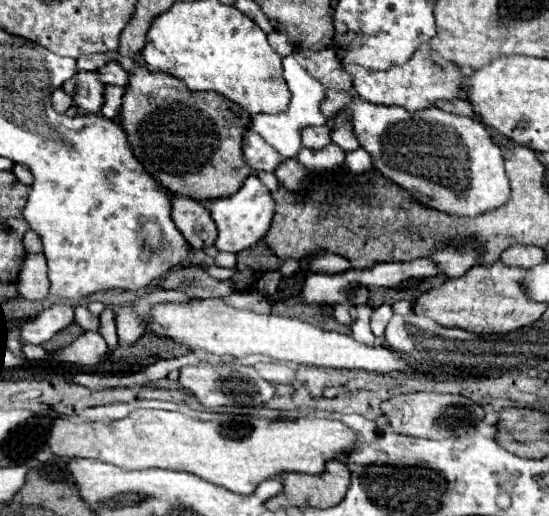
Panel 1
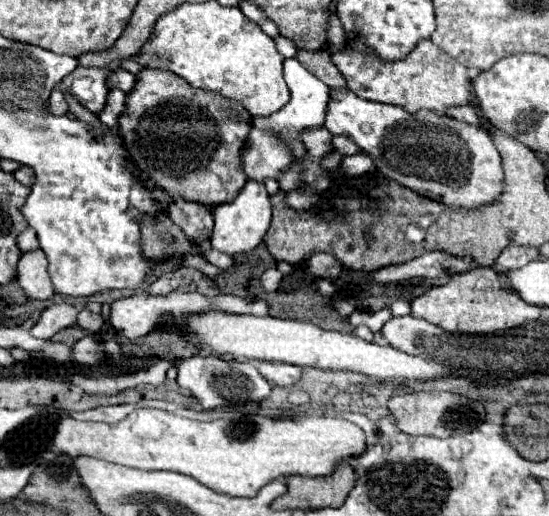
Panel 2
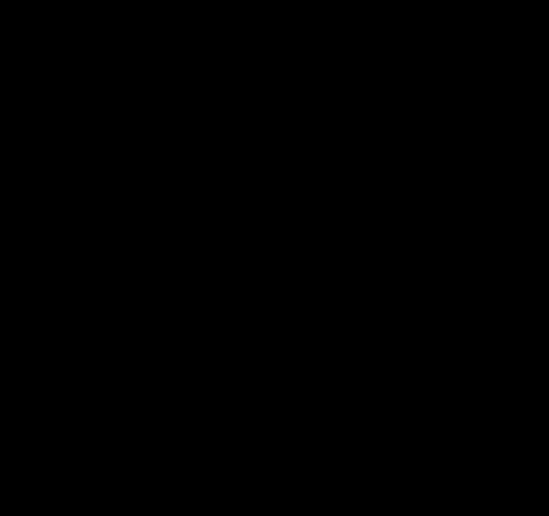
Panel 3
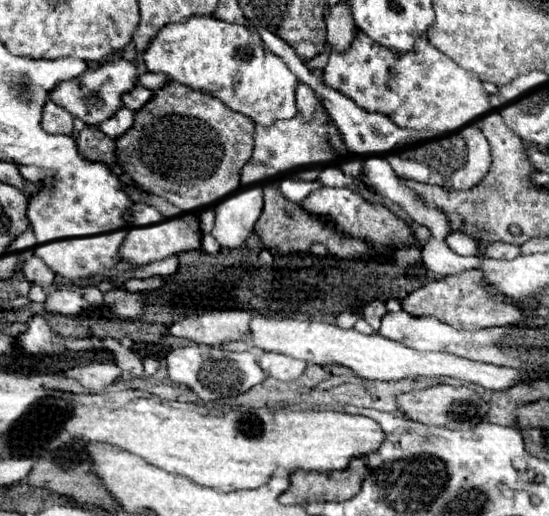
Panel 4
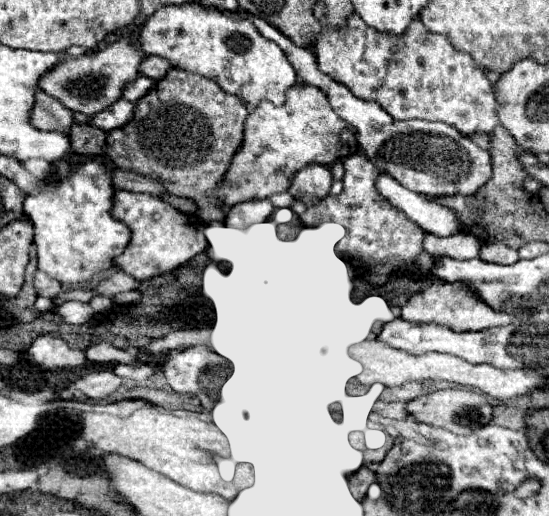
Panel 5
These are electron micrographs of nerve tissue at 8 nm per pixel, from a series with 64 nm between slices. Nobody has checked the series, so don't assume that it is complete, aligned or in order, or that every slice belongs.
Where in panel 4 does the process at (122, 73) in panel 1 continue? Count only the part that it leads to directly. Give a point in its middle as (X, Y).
(135, 100)

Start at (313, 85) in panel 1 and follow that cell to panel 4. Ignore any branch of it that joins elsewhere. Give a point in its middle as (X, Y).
(307, 101)

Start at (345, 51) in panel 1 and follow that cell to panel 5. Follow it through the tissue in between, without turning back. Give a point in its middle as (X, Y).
(387, 0)

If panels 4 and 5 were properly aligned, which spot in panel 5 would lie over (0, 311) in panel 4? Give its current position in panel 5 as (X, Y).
(4, 324)

